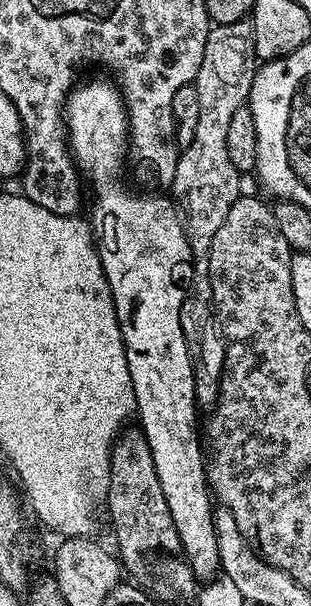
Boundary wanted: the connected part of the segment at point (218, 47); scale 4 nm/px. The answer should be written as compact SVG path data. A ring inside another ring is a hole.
M242 20L224 26L212 25L205 40L201 68L193 83L197 88L197 101L201 104L197 128L193 140L186 147L187 158L186 154L180 157L175 166L175 178L169 183L169 190L172 190L170 193L185 223L187 243L191 246L193 286L203 292L210 291L211 288L209 248L213 244L213 236L217 236L217 228L221 228L225 216L229 216L229 208L233 208L235 201L241 197L241 175L227 161L225 139L229 136L233 112L237 112L237 108L244 106L250 99L251 80L256 66L255 30L250 21Z

